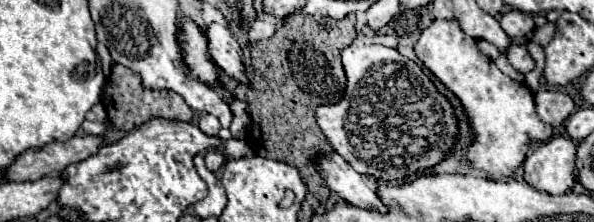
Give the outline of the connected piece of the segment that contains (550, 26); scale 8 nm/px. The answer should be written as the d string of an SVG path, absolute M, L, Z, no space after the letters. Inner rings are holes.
M547 21L543 27L537 27L537 29L533 31L531 41L537 43L537 45L541 45L541 47L545 47L545 45L549 45L549 41L553 39L553 35L555 35L555 23Z

